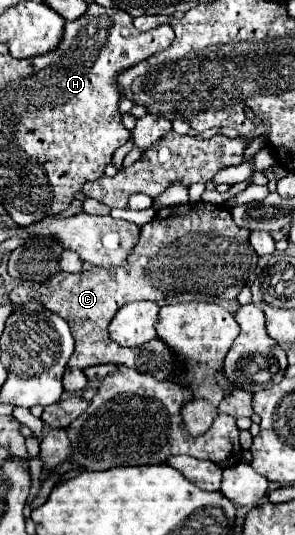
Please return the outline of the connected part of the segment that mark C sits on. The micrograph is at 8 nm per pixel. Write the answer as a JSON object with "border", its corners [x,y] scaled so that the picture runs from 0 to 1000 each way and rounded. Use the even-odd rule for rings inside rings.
{"border":[[[702,378],[614,381],[539,393],[519,415],[478,426],[464,460],[410,497],[308,501],[268,512],[200,508],[112,550],[146,557],[159,579],[180,579],[227,598],[254,632],[254,658],[234,669],[234,684],[288,692],[322,680],[417,680],[532,710],[586,710],[620,695],[600,662],[539,632],[478,650],[403,647],[363,621],[383,587],[437,564],[532,564],[607,546],[675,546],[790,561],[858,512],[871,482],[878,479],[844,456],[844,430],[790,419],[776,389]]]}

